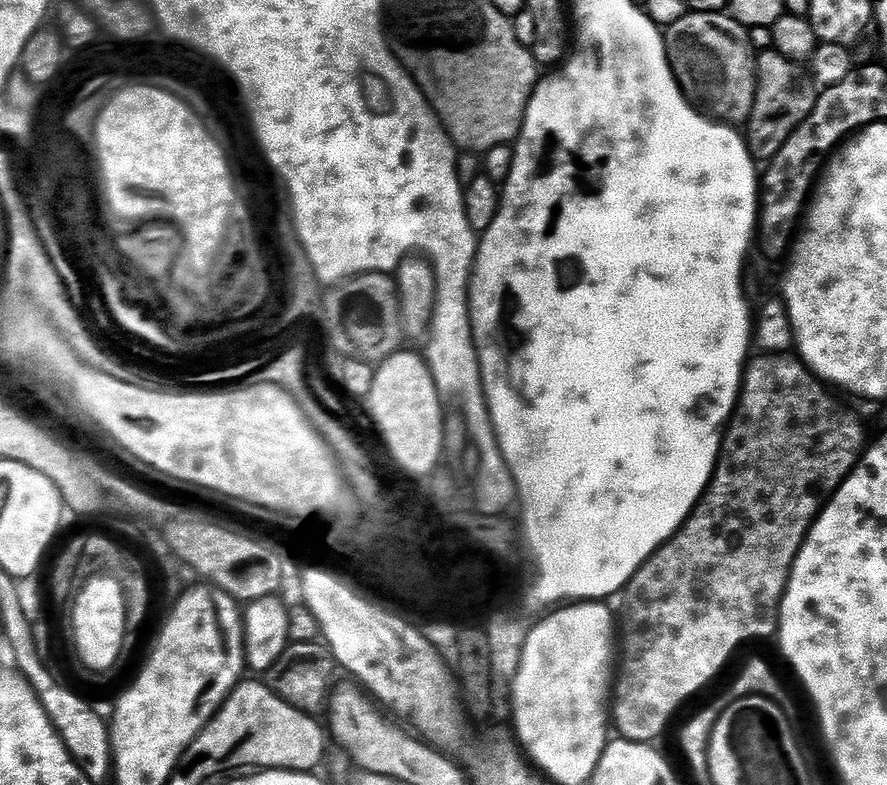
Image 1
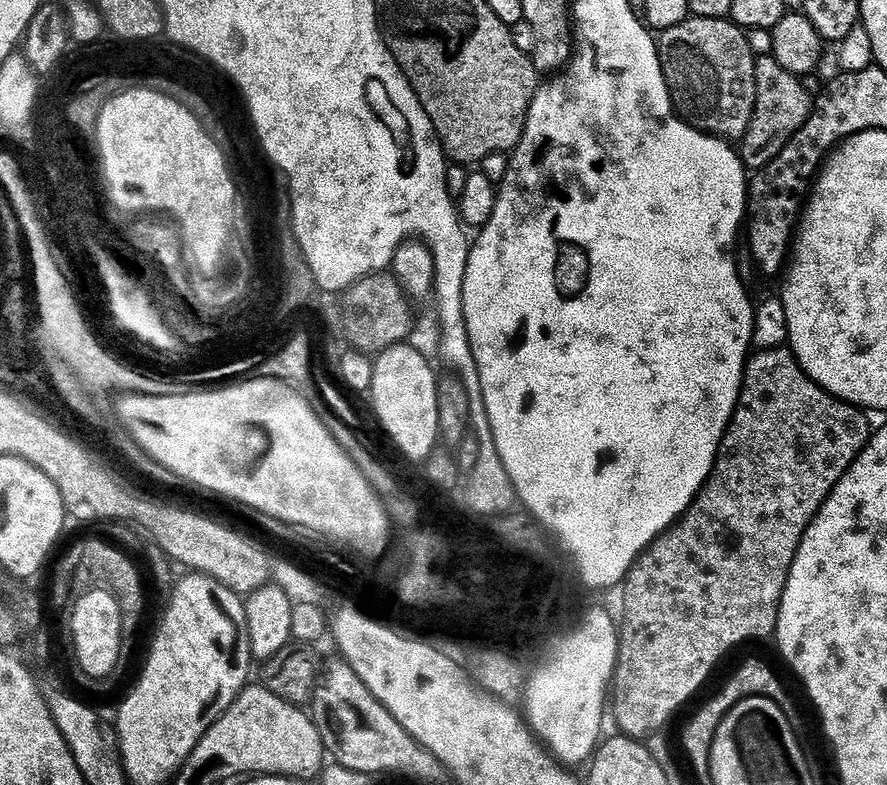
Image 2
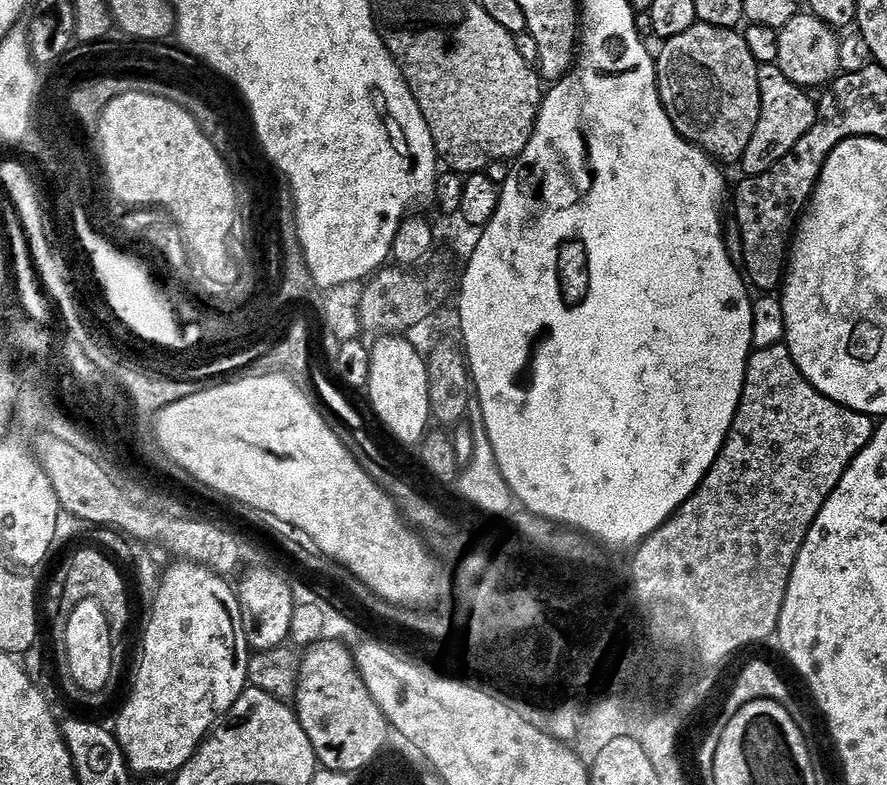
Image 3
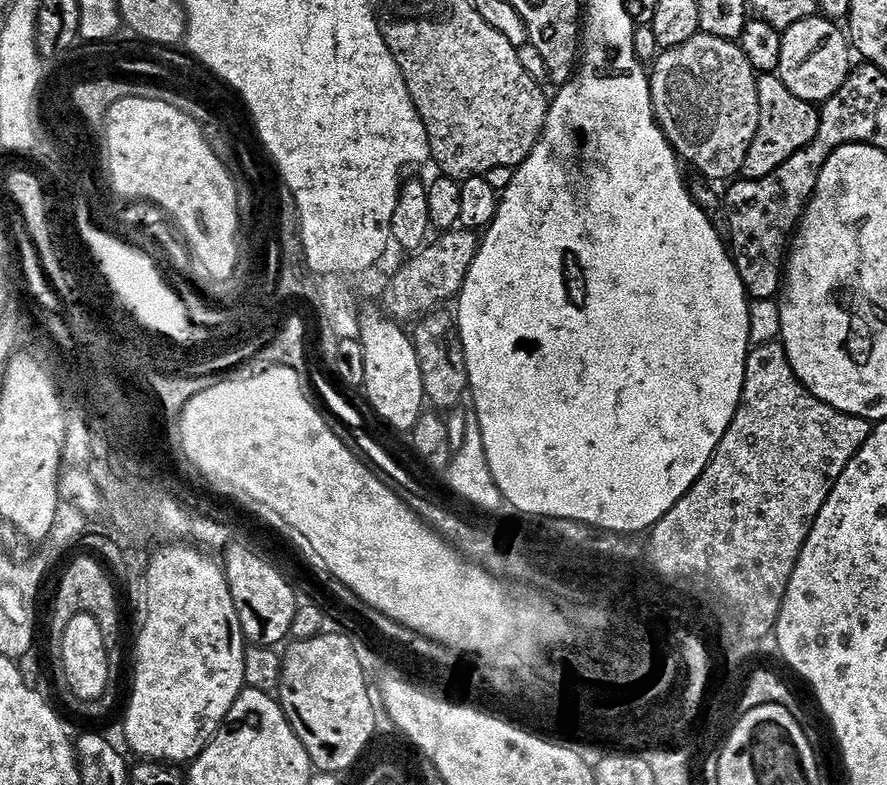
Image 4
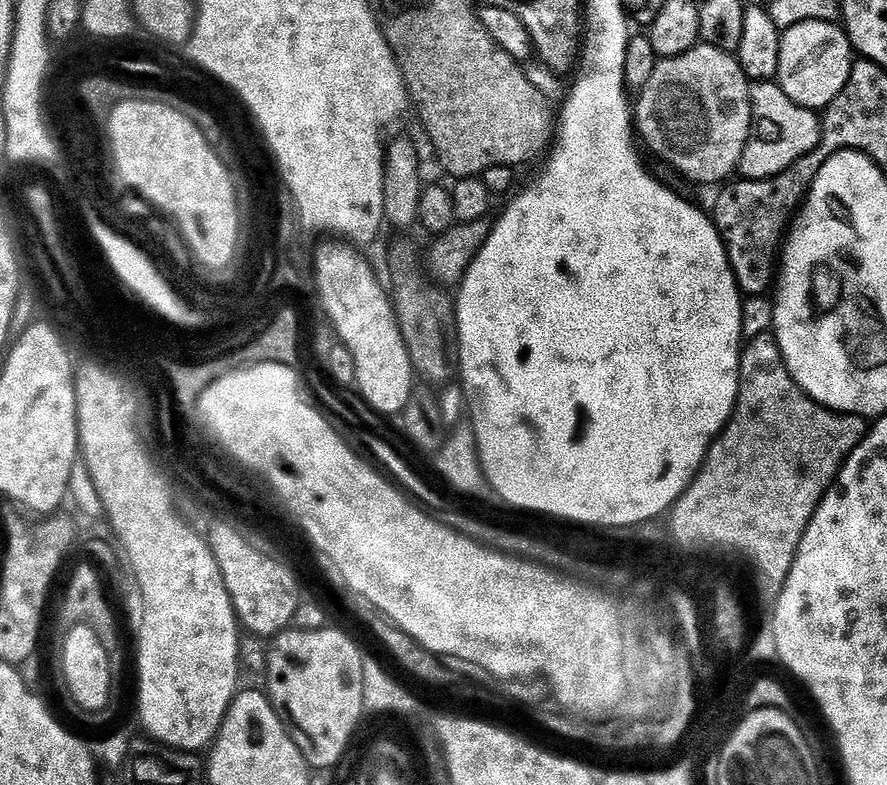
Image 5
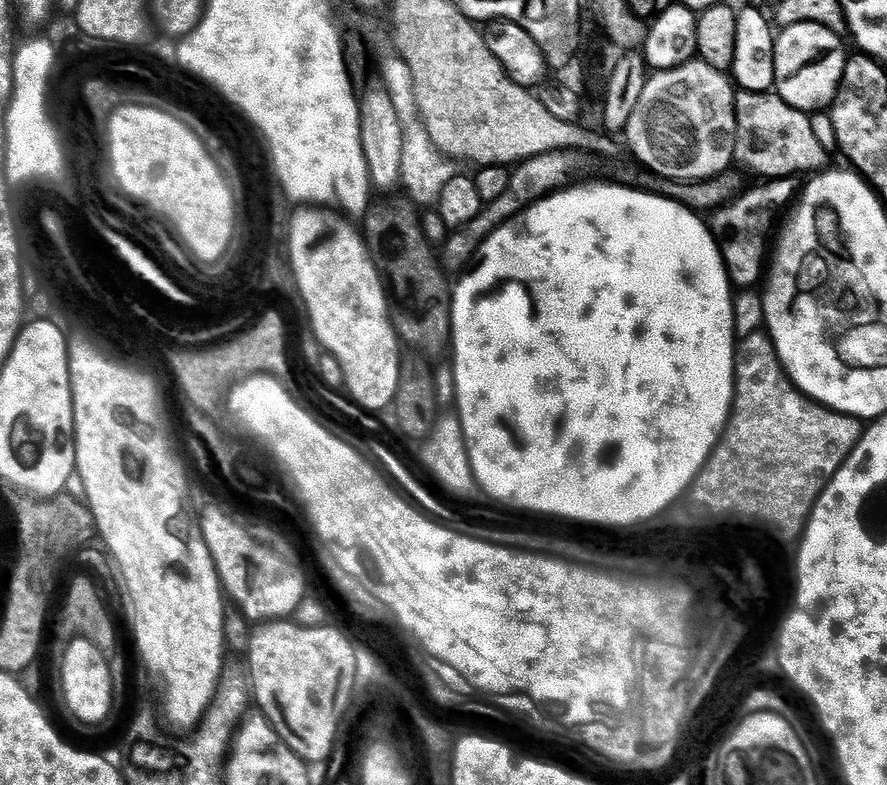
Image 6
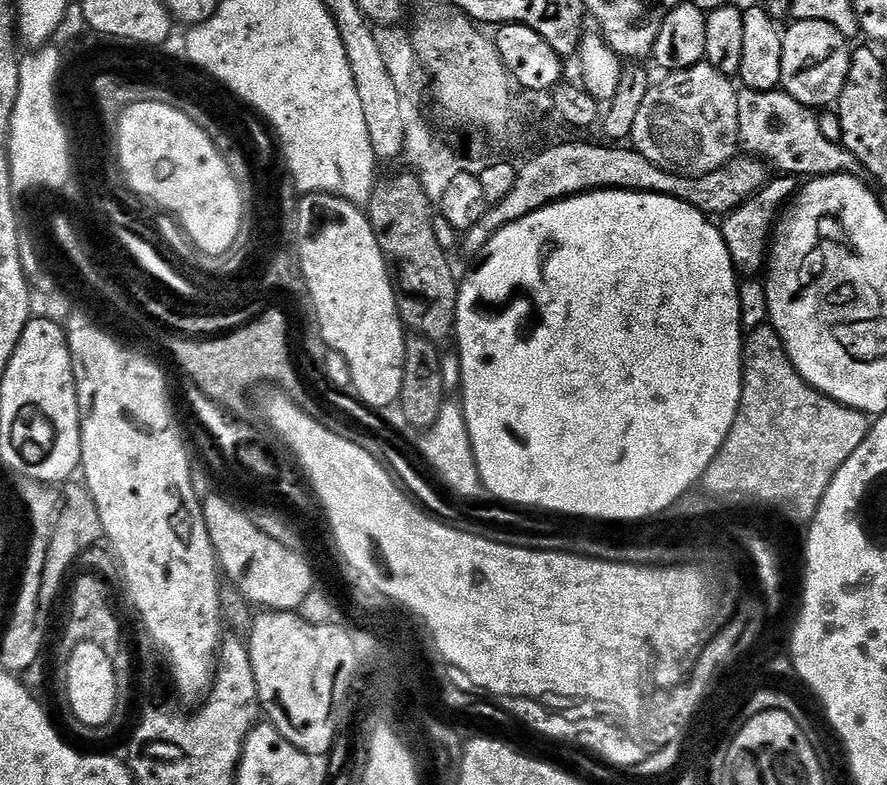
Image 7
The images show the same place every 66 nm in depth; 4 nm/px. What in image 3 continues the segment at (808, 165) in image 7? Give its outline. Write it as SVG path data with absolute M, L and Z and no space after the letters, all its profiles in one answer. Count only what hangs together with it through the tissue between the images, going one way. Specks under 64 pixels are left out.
M779 64L760 65L760 113L758 126L754 126L754 138L750 138L750 146L746 146L746 154L739 163L739 167L744 168L744 176L757 176L770 170L774 162L782 162L782 158L786 158L802 139L802 134L814 126L817 101L808 96L811 95L805 89L782 74Z

